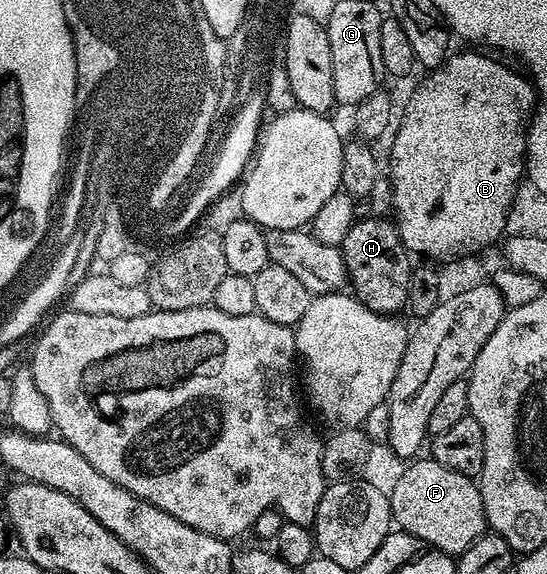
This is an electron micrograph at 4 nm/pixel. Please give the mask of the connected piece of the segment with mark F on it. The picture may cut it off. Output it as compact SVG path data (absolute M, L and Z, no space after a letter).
M416 458L410 461L390 498L392 521L402 531L441 550L446 556L458 558L488 531L478 483L470 476L449 470L449 466L441 466L436 460Z

